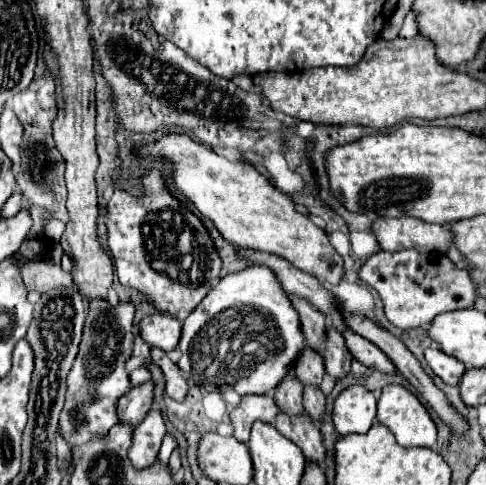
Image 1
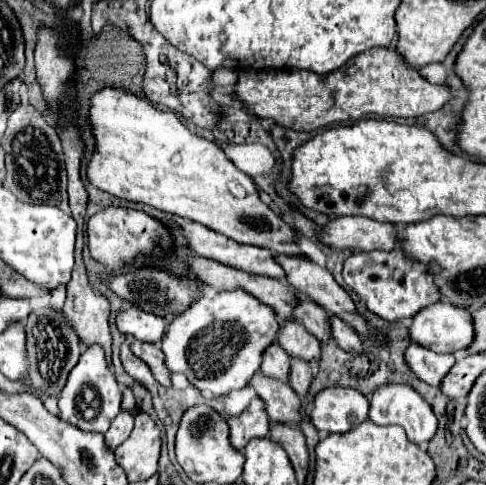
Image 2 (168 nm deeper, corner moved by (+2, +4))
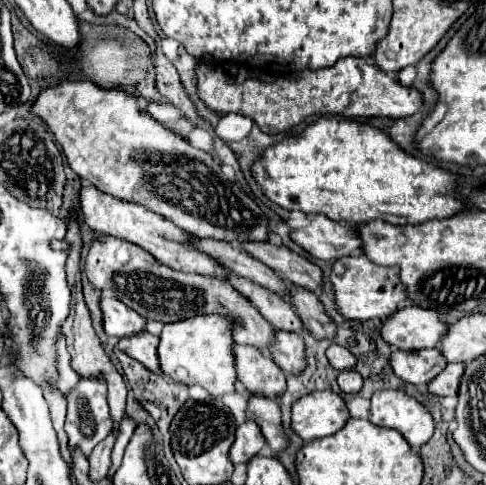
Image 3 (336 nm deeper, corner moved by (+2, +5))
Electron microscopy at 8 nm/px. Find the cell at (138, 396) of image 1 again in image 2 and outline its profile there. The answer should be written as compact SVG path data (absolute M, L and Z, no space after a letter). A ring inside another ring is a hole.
M122 411L122 413L112 421L110 429L104 433L106 447L108 447L110 451L114 451L114 449L124 441L124 439L128 439L132 427L134 427L134 415Z

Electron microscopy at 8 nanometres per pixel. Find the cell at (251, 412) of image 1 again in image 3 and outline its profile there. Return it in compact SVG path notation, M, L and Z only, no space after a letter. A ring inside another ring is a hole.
M244 422L236 430L236 440L230 448L230 460L234 464L238 462L248 462L252 456L256 456L266 440L262 438L262 432L258 430L256 422Z

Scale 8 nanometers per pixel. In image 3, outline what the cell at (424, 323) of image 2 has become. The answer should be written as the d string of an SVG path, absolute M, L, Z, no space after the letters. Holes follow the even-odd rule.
M404 306L382 324L382 336L392 348L422 350L440 344L446 334L446 322L438 310L422 310L420 306Z

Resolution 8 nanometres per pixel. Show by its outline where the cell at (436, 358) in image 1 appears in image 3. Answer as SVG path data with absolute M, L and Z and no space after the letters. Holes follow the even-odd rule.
M426 348L426 350L396 350L390 358L392 370L398 378L404 382L410 382L414 386L426 386L430 380L436 378L446 368L446 358L442 358L442 352L438 348Z

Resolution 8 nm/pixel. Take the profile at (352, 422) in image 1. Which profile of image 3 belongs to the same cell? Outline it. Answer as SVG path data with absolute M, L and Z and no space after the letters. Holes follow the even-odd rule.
M332 390L310 392L292 406L292 428L304 442L336 434L348 420L346 402Z

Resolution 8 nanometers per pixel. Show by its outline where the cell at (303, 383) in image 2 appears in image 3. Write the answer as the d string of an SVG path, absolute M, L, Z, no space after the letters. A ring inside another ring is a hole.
M276 332L272 346L272 360L282 368L284 374L302 374L306 368L306 350L300 334Z

